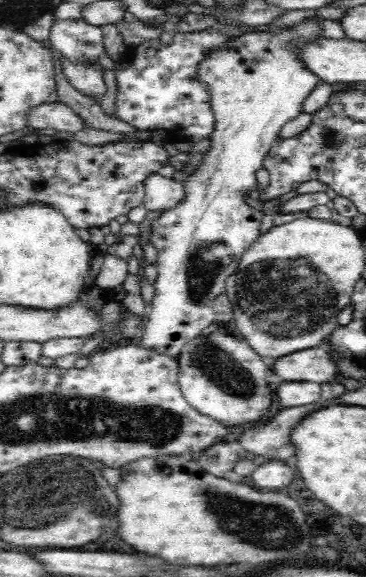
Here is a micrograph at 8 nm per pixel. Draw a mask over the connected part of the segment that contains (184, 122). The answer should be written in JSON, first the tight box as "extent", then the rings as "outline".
{"extent":[113,28,238,143],"outline":[[[215,28],[173,35],[171,44],[163,44],[159,37],[141,43],[137,64],[123,64],[123,70],[120,64],[113,116],[141,130],[176,132],[199,143],[215,130],[211,88],[201,79],[200,66],[214,53],[229,51],[230,43],[238,37]]]}

